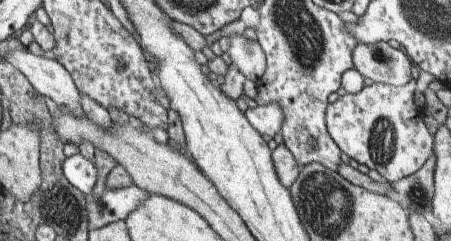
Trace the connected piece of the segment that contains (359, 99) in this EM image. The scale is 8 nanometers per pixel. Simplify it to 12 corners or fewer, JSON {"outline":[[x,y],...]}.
{"outline":[[417,79],[374,83],[326,109],[339,149],[390,184],[419,171],[434,137]]}

